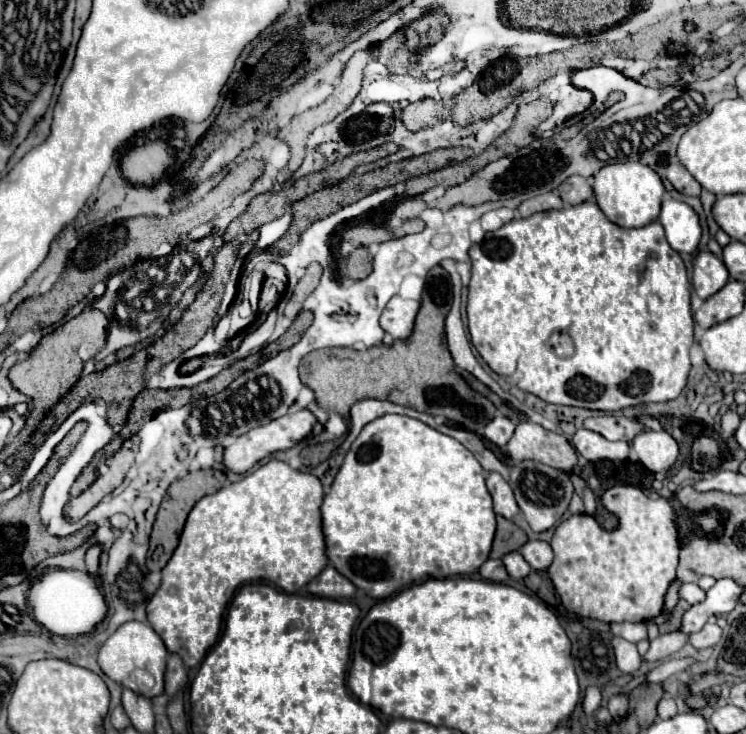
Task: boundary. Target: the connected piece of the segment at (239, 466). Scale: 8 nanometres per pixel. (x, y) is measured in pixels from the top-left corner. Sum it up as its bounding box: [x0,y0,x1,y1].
[223,409,317,473]

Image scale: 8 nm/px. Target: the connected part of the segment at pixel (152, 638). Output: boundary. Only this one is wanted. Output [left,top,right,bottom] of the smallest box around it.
[97,621,167,699]

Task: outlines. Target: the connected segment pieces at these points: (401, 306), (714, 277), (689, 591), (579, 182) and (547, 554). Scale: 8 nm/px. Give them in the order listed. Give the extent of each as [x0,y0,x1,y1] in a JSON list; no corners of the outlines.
[[381,295,421,339],[691,251,729,299],[681,583,707,605],[559,175,593,205],[519,541,553,571]]

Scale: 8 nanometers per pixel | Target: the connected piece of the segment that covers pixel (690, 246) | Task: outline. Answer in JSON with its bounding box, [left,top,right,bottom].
[659,199,701,253]

